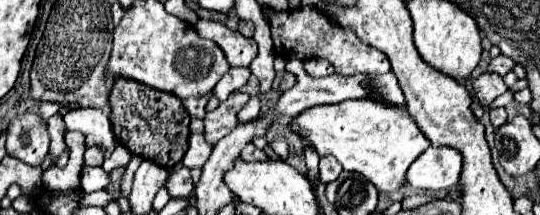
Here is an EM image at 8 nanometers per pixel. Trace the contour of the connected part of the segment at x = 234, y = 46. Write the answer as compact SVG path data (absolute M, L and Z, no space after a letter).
M199 20L195 24L195 30L199 32L199 36L215 40L231 66L243 66L249 68L249 64L257 58L257 42L253 38L245 38L243 34L227 28L225 24L213 22L213 20Z

